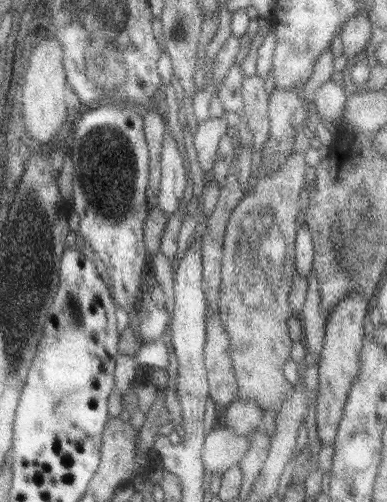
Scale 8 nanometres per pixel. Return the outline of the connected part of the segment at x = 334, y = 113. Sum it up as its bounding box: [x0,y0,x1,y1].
[312,81,347,121]

